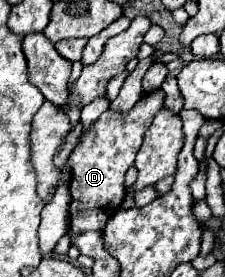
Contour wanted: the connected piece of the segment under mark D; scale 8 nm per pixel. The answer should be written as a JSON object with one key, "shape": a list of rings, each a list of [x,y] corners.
{"shape":[[[154,90],[142,94],[138,104],[130,112],[114,112],[106,110],[100,118],[92,124],[92,128],[84,134],[78,148],[70,154],[68,162],[72,166],[72,180],[70,180],[70,228],[68,236],[74,244],[74,236],[86,230],[104,230],[108,218],[120,208],[126,198],[124,188],[124,174],[134,164],[136,152],[142,146],[142,138],[152,122],[152,118],[164,106],[164,90]]]}

